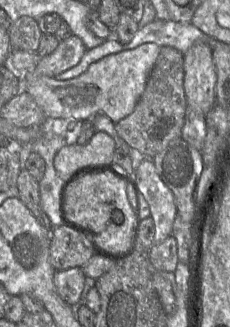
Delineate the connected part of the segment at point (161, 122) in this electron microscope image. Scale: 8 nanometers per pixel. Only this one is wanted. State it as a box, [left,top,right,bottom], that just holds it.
[115,46,186,158]

